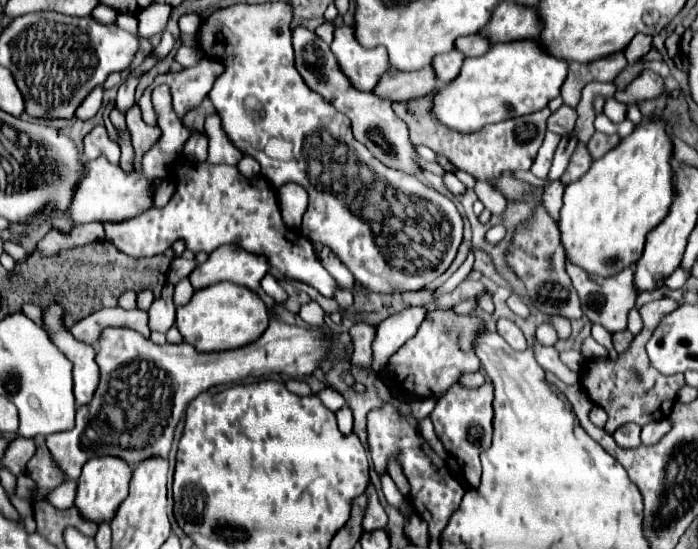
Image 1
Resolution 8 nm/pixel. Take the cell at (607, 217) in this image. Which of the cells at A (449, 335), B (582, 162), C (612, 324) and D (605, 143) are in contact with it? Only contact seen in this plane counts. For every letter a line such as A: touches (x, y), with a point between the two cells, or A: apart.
A: apart
B: touches (581, 176)
C: touches (594, 274)
D: touches (607, 151)

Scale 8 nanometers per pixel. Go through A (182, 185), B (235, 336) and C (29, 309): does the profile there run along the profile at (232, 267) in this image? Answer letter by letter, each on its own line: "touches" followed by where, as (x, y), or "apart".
A: touches (245, 250)
B: touches (229, 282)
C: apart

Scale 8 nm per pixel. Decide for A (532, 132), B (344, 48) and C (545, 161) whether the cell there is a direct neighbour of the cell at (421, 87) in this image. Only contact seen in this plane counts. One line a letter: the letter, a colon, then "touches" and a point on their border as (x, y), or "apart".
A: touches (412, 100)
B: touches (379, 79)
C: apart

